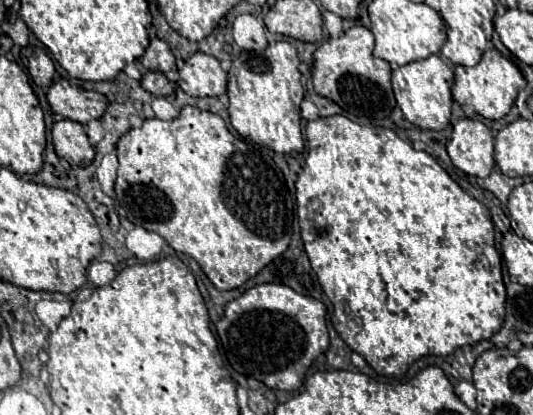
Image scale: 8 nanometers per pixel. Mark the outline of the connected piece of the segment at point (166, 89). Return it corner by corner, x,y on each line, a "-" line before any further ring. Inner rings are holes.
147,71
141,79
141,85
155,97
167,97
173,93
173,83
167,81
167,77
159,71

